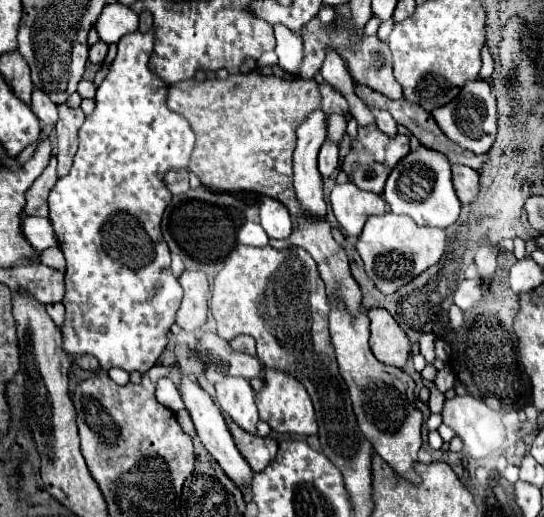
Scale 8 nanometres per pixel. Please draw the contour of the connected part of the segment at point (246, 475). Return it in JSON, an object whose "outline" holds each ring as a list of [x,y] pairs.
{"outline":[[[182,376],[180,378],[180,384],[178,384],[178,392],[182,396],[182,402],[186,406],[186,410],[190,412],[190,418],[194,422],[194,428],[204,444],[204,448],[214,456],[214,460],[222,466],[222,470],[228,474],[228,478],[240,486],[240,488],[246,488],[250,490],[250,484],[252,484],[252,468],[248,466],[248,462],[242,458],[242,454],[238,452],[228,428],[226,428],[226,422],[224,422],[224,416],[220,412],[220,408],[214,404],[214,400],[208,396],[206,390],[200,388],[200,384],[196,380],[192,380],[190,376]]]}

